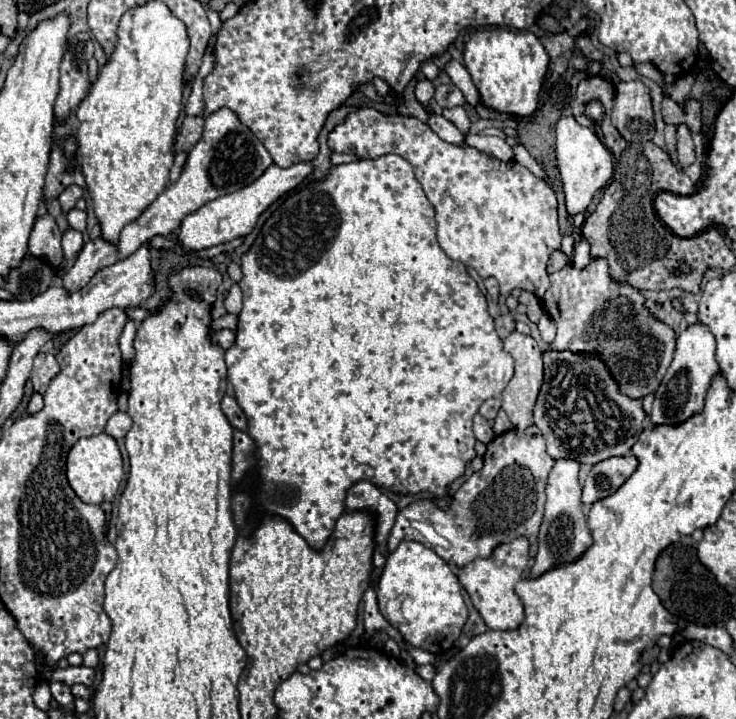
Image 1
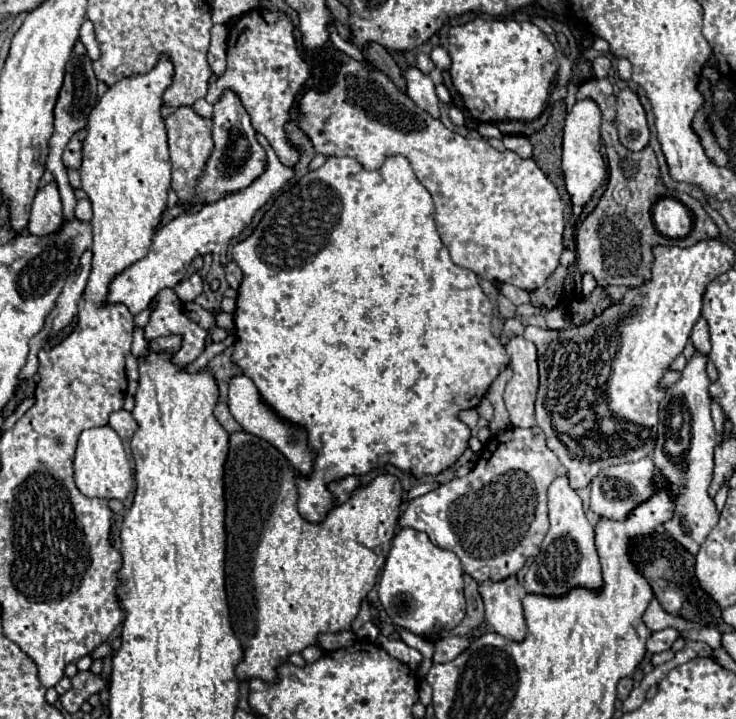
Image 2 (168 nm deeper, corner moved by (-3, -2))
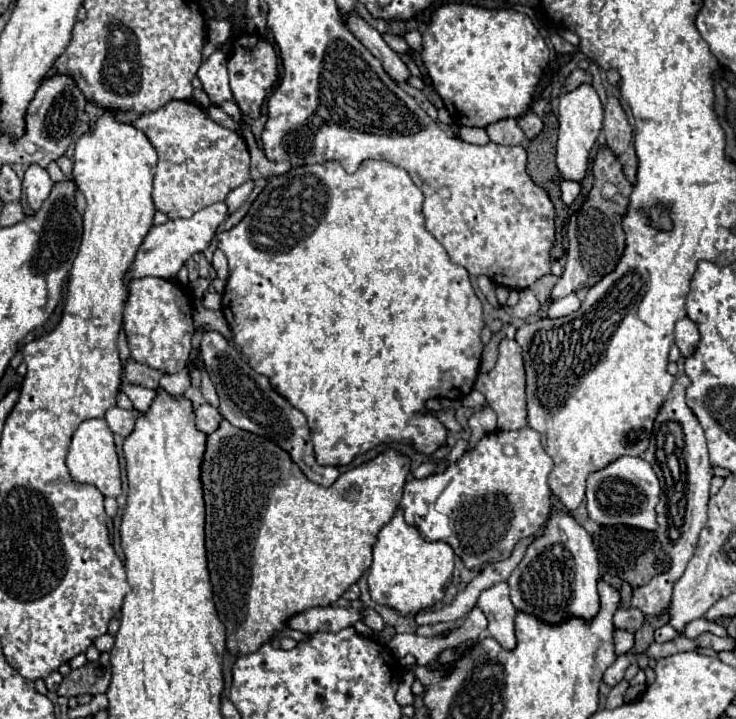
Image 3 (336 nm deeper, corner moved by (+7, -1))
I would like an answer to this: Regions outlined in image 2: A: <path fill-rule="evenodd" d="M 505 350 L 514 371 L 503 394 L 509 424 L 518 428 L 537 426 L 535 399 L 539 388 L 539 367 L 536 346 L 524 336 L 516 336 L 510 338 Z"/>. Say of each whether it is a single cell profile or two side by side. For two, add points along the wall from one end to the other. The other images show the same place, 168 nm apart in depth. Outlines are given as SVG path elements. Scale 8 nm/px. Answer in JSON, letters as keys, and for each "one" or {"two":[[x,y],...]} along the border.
{"A":"one"}

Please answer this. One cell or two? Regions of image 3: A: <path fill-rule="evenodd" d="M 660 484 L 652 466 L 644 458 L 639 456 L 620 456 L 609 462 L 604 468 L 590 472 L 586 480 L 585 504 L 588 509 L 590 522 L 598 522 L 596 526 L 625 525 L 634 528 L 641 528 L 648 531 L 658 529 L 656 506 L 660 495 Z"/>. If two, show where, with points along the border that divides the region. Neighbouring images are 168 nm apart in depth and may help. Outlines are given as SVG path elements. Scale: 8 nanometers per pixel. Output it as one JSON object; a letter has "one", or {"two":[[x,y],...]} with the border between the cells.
{"A":"one"}

